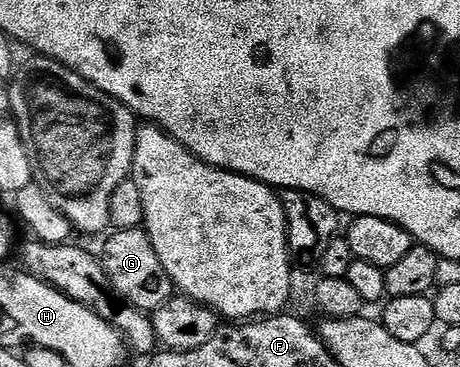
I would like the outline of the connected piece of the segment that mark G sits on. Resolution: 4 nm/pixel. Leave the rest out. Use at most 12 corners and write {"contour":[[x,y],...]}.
{"contour":[[114,230],[100,259],[110,287],[152,314],[176,289],[145,230]]}

